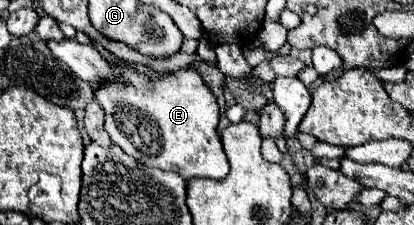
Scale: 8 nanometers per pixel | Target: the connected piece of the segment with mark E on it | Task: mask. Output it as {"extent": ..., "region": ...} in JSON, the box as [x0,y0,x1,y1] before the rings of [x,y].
{"extent":[95,62,229,180],"region":[[[111,62],[131,86],[127,90],[119,90],[119,86],[97,86],[95,88],[95,102],[103,106],[105,110],[105,130],[109,138],[129,156],[133,156],[137,162],[161,170],[171,170],[177,172],[179,176],[187,178],[213,178],[221,180],[229,172],[227,156],[223,152],[219,134],[217,134],[217,124],[219,124],[219,104],[217,96],[209,90],[205,80],[195,68],[179,68],[175,72],[167,72],[159,78],[149,78],[141,74],[135,66],[121,66]]]}

